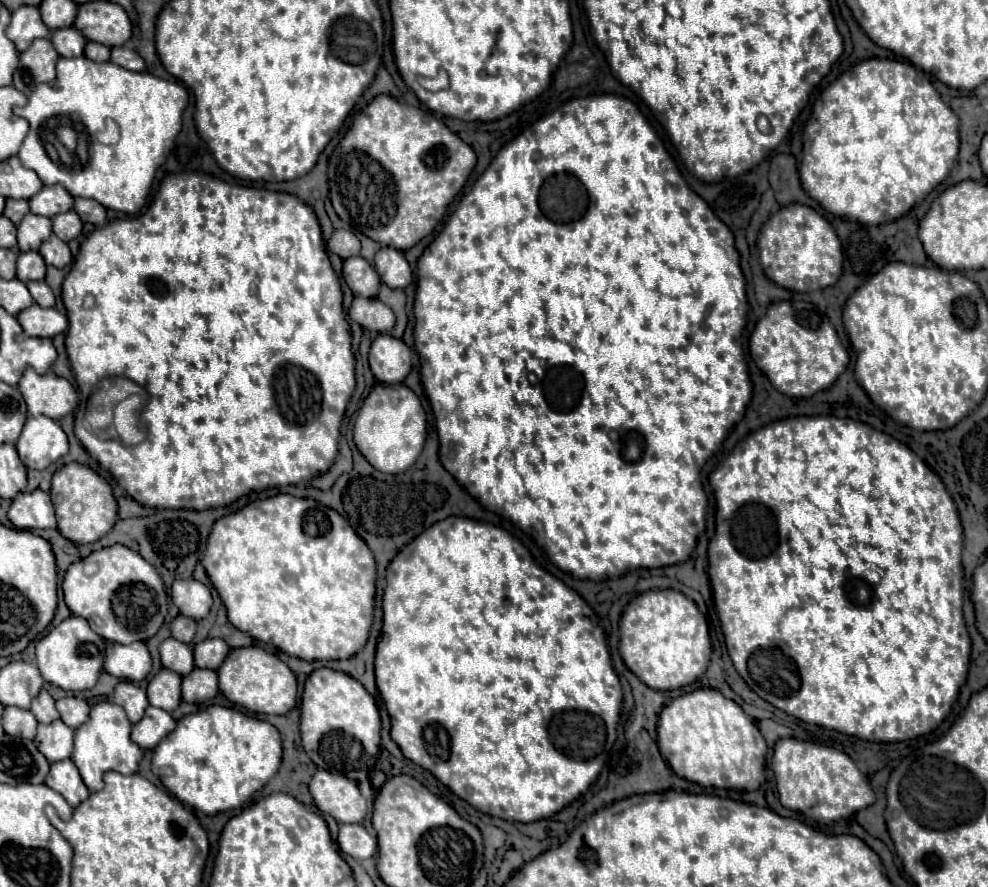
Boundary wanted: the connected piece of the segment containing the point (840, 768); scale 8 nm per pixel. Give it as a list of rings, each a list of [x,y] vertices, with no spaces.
[[[779,739],[775,743],[775,755],[771,769],[775,773],[781,805],[793,811],[801,811],[819,823],[833,823],[855,815],[859,809],[875,803],[875,793],[867,777],[857,769],[853,759],[833,747],[813,741]]]

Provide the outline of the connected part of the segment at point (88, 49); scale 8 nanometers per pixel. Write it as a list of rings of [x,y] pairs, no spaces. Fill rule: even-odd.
[[[89,41],[89,43],[85,45],[85,57],[93,59],[93,61],[109,61],[109,57],[111,57],[111,49],[105,47],[105,45],[101,45],[101,43],[93,43],[93,41]]]

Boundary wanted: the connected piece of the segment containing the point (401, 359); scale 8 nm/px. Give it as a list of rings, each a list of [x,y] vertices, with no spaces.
[[[379,335],[369,351],[369,367],[381,383],[401,383],[411,371],[411,349],[391,335]]]

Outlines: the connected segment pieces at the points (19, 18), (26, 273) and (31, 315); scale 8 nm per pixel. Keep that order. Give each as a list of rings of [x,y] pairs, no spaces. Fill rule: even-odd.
[[[21,5],[11,15],[11,25],[7,29],[7,37],[15,43],[17,51],[23,51],[37,37],[49,39],[51,37],[51,29],[43,23],[41,13],[39,13],[37,7]]]
[[[27,251],[27,253],[17,255],[17,279],[21,279],[23,283],[43,279],[45,269],[47,265],[37,251]]]
[[[37,303],[23,309],[23,313],[19,313],[17,319],[23,327],[23,333],[31,337],[55,337],[57,333],[63,333],[69,327],[69,321],[61,311],[45,309]]]

